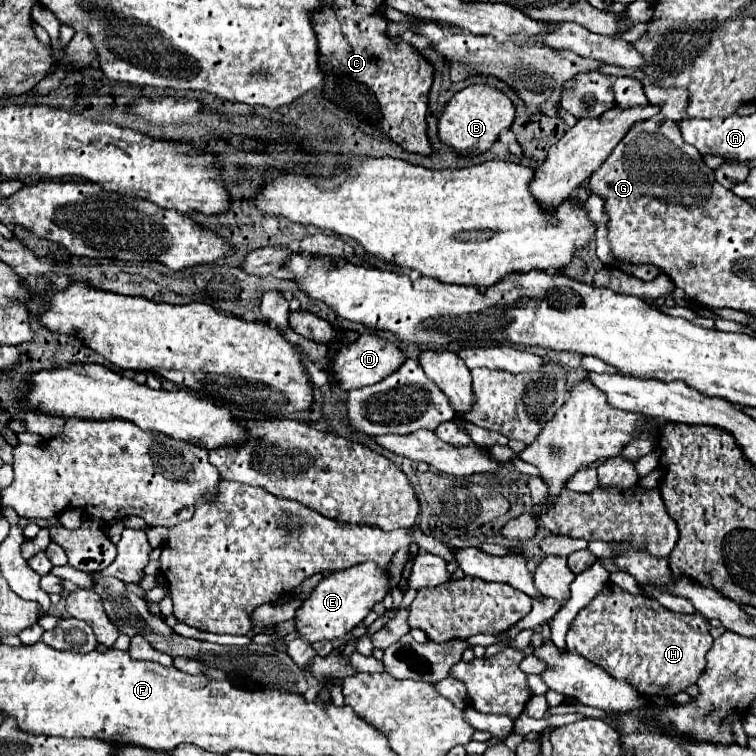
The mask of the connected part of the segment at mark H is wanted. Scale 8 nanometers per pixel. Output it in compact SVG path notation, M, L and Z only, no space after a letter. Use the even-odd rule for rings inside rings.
M607 582L605 588L585 606L579 610L571 628L567 632L567 650L575 652L593 664L601 666L613 678L625 678L635 686L641 694L651 696L665 696L671 698L679 692L685 692L691 684L697 684L699 676L705 670L705 654L711 648L713 638L705 626L705 618L695 614L679 614L663 608L657 600L649 600L643 596L633 596L619 586Z

